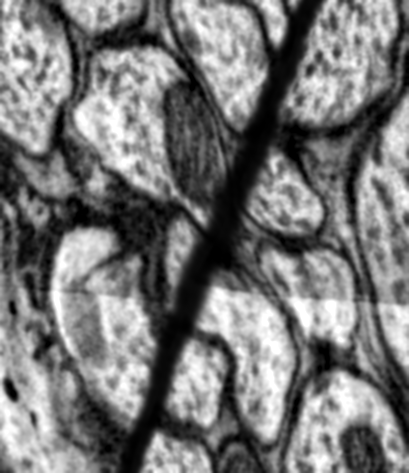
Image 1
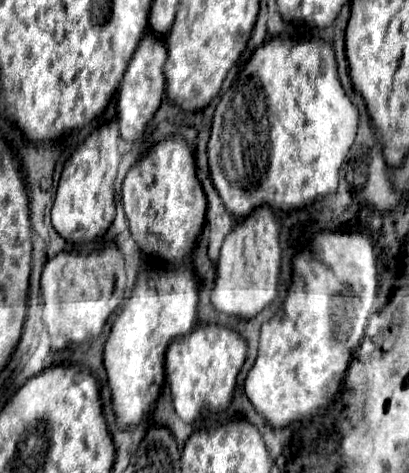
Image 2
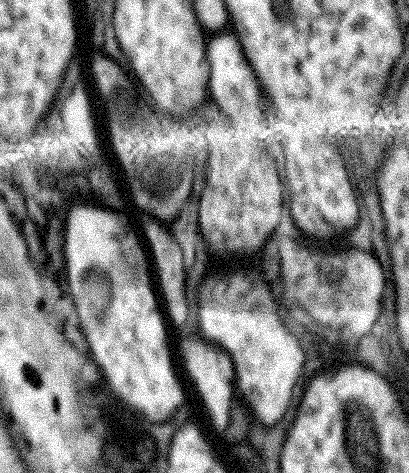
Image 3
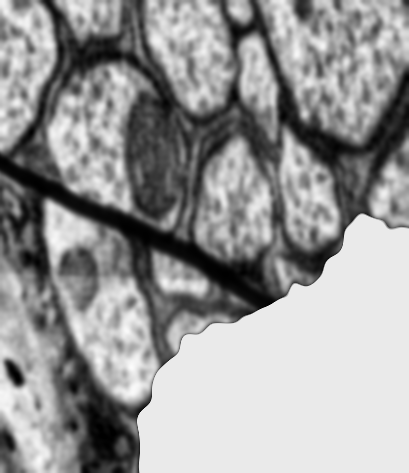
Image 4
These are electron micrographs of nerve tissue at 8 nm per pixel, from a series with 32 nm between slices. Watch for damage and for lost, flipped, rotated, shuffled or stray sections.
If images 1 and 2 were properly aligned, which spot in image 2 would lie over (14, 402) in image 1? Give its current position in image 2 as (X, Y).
(406, 386)

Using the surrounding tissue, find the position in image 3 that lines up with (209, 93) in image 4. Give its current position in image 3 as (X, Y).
(183, 89)

